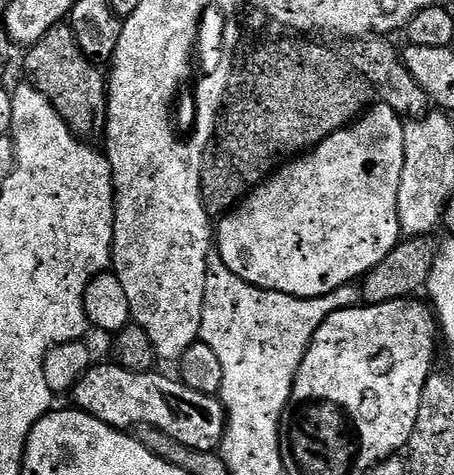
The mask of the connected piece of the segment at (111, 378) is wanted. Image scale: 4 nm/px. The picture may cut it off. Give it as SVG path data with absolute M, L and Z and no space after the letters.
M109 363L109 365L93 364L82 377L78 379L76 386L70 391L75 408L88 413L94 419L106 423L110 427L121 431L131 431L136 424L150 424L158 431L165 432L171 439L198 452L213 452L219 450L220 442L224 437L226 414L219 396L202 391L194 391L186 387L175 376L163 377L159 371L151 373L135 373L124 369L121 365Z

